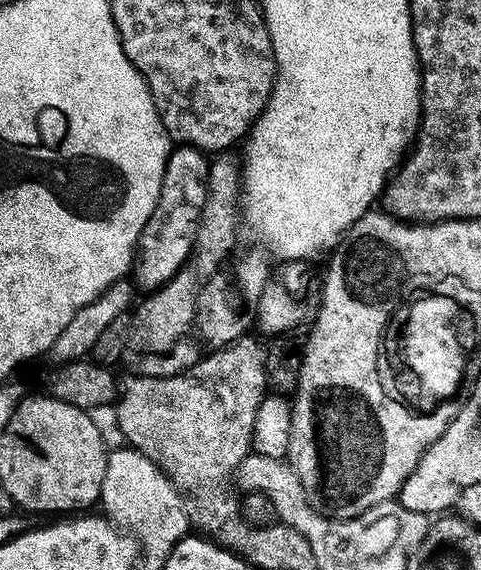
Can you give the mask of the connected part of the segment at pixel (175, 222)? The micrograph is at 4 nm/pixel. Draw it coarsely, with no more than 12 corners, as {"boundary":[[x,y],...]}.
{"boundary":[[205,151],[168,155],[130,274],[161,290],[189,265],[206,201]]}

